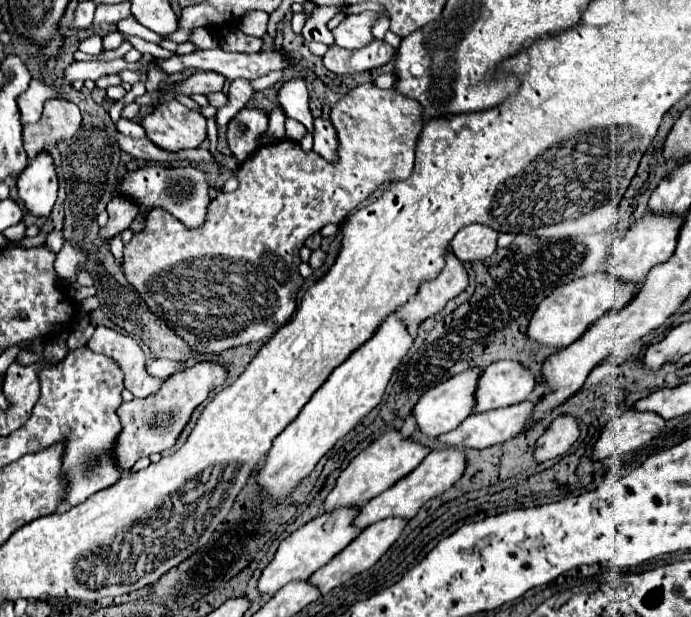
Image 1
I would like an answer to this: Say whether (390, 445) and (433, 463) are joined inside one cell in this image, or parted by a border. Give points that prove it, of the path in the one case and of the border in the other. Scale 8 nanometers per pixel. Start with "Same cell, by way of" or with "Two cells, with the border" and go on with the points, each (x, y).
Two cells, with the border (389, 488), (395, 486), (396, 482), (399, 482), (402, 478), (408, 477), (408, 474), (411, 474), (412, 470), (415, 470), (416, 466), (431, 451)

